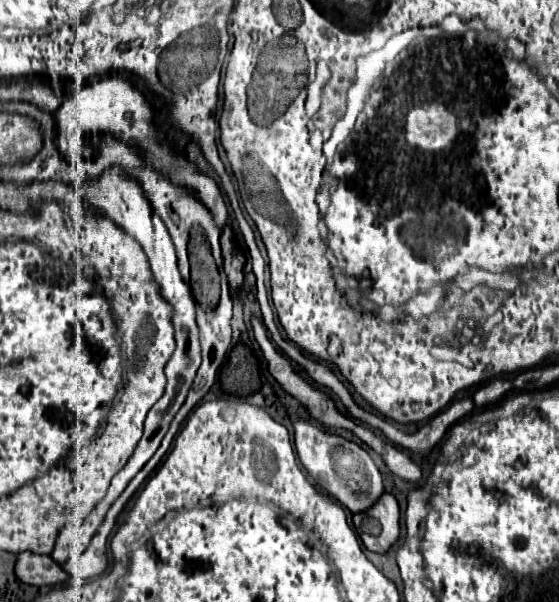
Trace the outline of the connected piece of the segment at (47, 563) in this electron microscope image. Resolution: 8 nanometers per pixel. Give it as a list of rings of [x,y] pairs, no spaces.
[[[22,552],[16,562],[16,576],[32,586],[54,586],[68,580],[68,574],[50,556]]]

